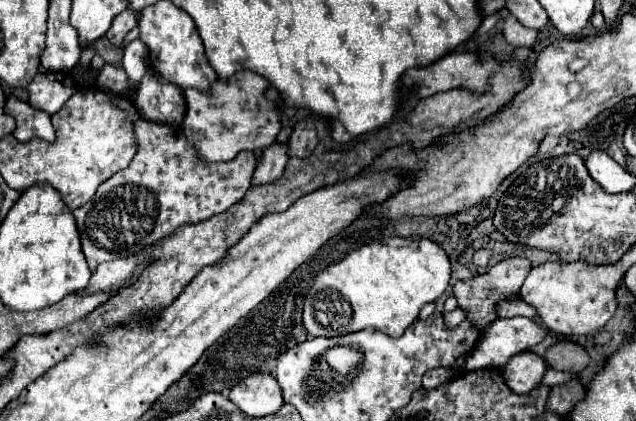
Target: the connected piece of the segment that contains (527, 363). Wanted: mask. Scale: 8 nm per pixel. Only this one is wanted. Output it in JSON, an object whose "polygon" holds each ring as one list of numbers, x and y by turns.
{"polygon":[[524,351,514,355,504,367,502,367,502,377,506,381,506,385,518,393,518,395,526,395,530,393,534,387,538,387,542,375,546,371,546,363,540,355,532,353,532,351]]}

